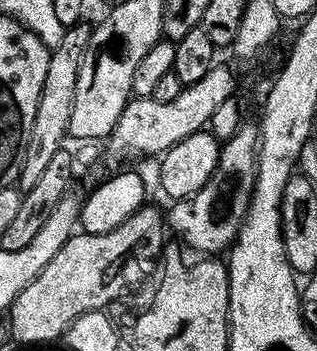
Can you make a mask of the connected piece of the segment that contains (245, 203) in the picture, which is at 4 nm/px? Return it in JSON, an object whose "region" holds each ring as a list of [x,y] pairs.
{"region":[[[244,125],[239,132],[220,146],[217,169],[213,177],[197,189],[188,199],[181,199],[170,204],[170,230],[176,231],[195,253],[223,253],[230,248],[239,235],[239,226],[247,215],[253,197],[253,185],[257,177],[255,156],[259,146],[259,133],[254,126]]]}

